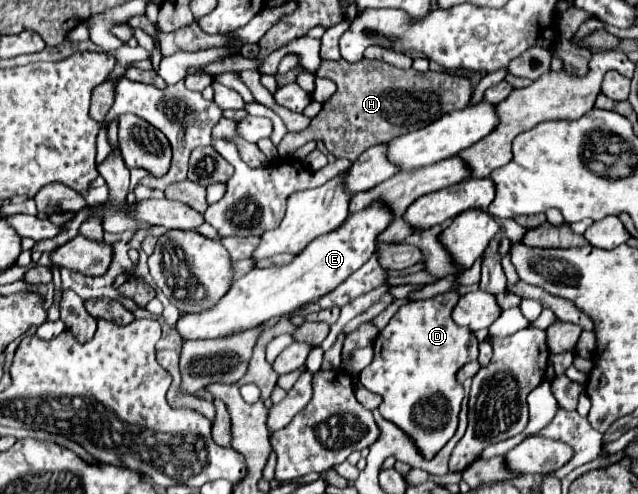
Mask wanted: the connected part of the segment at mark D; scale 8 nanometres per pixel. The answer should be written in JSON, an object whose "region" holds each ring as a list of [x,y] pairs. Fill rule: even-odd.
{"region":[[[448,291],[400,307],[374,341],[374,361],[360,373],[360,383],[384,399],[378,407],[380,413],[406,431],[426,459],[434,457],[454,435],[464,399],[464,389],[456,381],[456,373],[468,361],[478,359],[474,333],[456,325],[450,317],[458,299],[456,291]]]}

